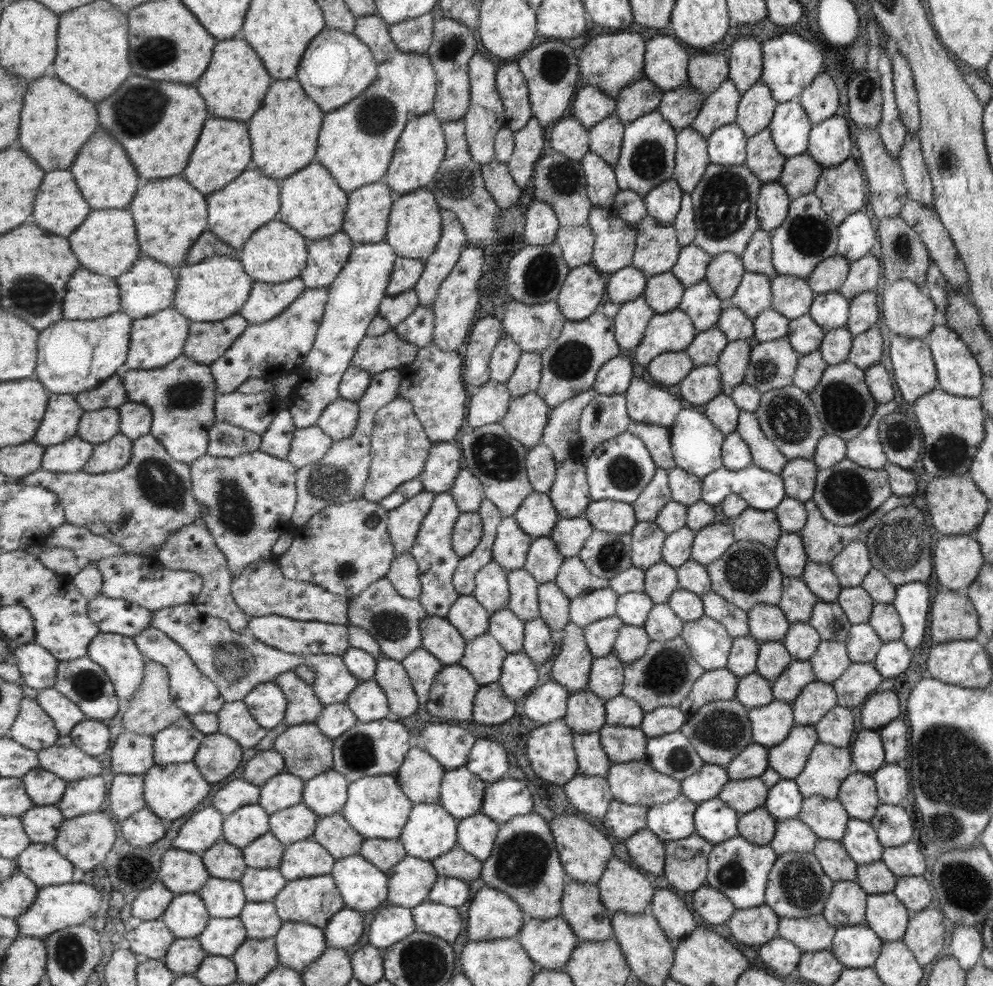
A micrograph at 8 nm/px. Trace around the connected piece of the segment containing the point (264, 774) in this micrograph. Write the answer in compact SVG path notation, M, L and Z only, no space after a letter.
M276 749L257 751L247 762L243 778L257 786L264 785L270 778L285 772L286 759Z

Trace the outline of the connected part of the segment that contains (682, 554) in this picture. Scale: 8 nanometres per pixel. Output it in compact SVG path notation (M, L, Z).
M685 526L666 538L663 548L663 561L675 569L692 559L693 544L698 532Z

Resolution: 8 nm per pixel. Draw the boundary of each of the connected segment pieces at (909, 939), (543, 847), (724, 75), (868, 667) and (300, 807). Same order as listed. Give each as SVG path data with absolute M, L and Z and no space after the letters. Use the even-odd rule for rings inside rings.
M931 906L919 912L912 912L909 915L905 932L900 940L913 953L919 967L929 967L930 962L937 956L941 946L943 946L943 930L945 930L943 923L941 923L943 917L943 913L937 912Z
M541 814L513 817L501 824L494 853L483 863L484 884L511 895L524 909L527 917L549 920L562 914L562 898L569 875L558 851L550 822Z
M721 48L712 52L698 52L698 55L691 57L688 81L699 93L713 93L729 78L725 54Z
M850 662L831 683L836 694L836 705L852 709L873 694L882 680L872 663Z
M301 803L270 815L270 832L286 846L313 838L320 816Z

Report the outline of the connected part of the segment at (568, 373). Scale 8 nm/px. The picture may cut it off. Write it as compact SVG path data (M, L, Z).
M600 311L593 313L585 320L567 320L558 340L545 352L542 352L542 382L537 392L542 395L552 409L571 400L587 389L593 388L602 366L612 358L626 354L617 342L615 325L614 318L608 318Z

